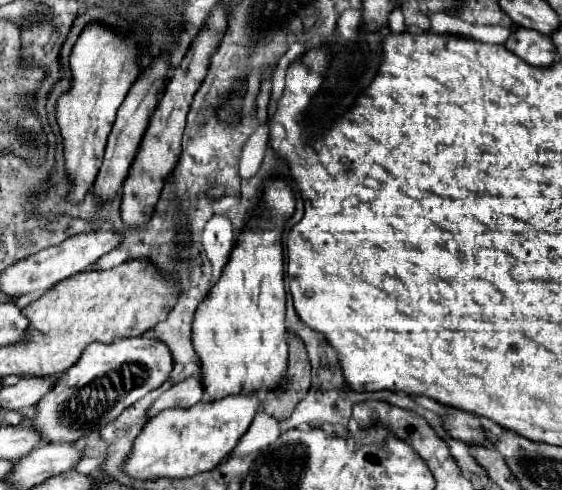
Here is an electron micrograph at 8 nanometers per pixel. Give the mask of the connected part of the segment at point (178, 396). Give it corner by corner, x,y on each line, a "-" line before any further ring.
192,376
188,380
182,380
174,384
170,390
166,390
146,412
146,420
154,418
158,412
166,408
190,408
202,400
202,382
200,378

